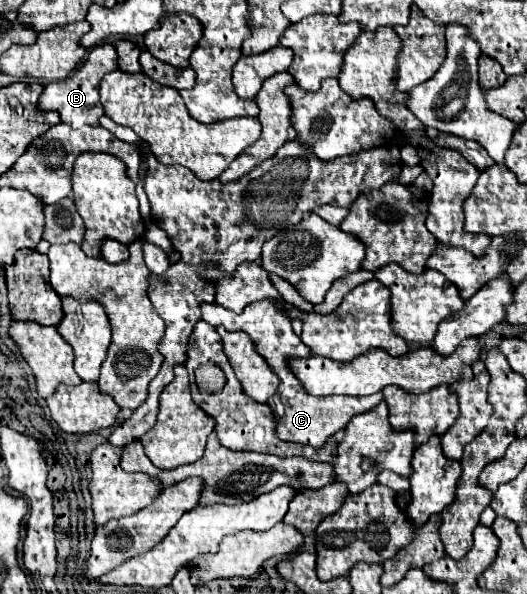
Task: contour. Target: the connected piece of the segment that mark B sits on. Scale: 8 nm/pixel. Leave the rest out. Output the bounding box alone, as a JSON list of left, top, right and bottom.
[39,44,117,128]

